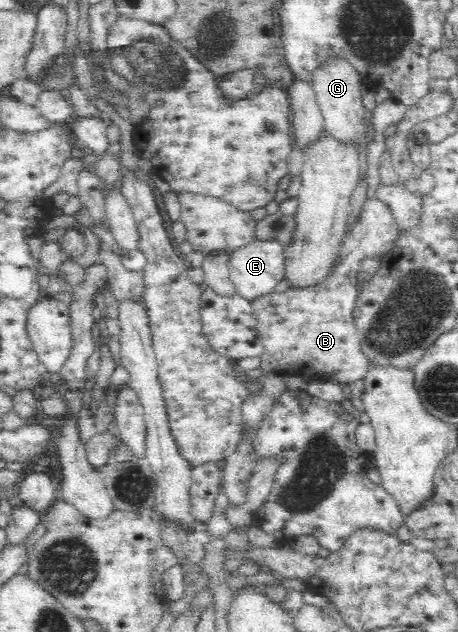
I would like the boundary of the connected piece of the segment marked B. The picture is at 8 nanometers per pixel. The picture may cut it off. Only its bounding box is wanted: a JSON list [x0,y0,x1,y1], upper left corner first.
[251,198,400,388]

